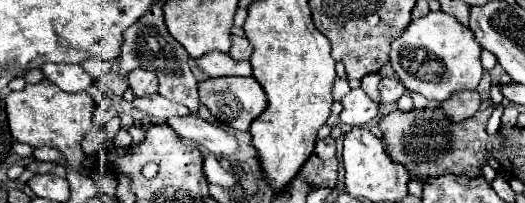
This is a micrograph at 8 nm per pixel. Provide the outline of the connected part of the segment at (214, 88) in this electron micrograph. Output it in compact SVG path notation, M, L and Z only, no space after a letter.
M250 76L250 78L208 78L200 82L200 102L206 104L206 108L216 116L218 122L232 126L234 130L248 130L252 120L260 116L266 108L266 96L264 90L260 88L260 82Z

